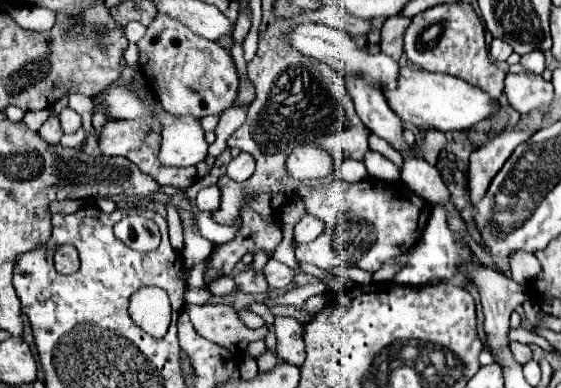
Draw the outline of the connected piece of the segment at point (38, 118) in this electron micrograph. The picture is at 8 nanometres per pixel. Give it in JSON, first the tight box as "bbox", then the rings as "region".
{"bbox":[23,108,51,130],"region":[[[51,108],[41,110],[41,112],[27,112],[25,118],[23,118],[23,122],[25,122],[31,130],[39,130],[41,124],[43,124],[49,116],[51,116]]]}

